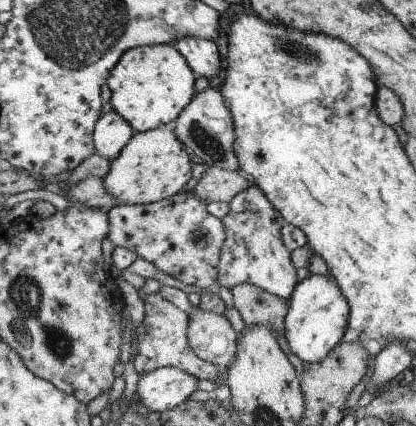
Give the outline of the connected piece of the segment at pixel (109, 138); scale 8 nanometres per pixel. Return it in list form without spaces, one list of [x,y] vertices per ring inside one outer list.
[[[113,110],[101,114],[93,128],[93,146],[95,153],[112,162],[132,137],[130,126],[115,114]]]

